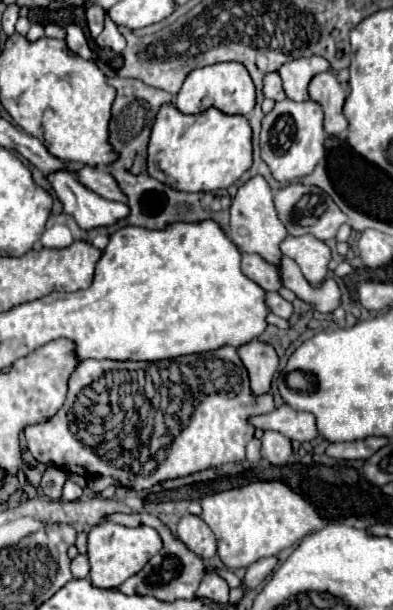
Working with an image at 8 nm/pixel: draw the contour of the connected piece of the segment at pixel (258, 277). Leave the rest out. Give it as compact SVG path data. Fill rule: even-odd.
M242 252L242 272L250 280L254 280L258 286L262 286L264 290L276 292L282 286L280 280L278 280L278 268L268 264L258 254L246 254L246 252Z

